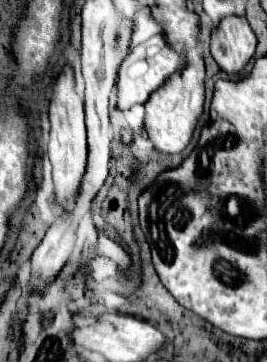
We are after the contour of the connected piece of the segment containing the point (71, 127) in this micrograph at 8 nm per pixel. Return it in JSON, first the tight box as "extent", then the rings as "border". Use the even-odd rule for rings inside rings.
{"extent":[48,68,88,206],"border":[[[64,68],[54,84],[54,96],[50,100],[50,142],[48,142],[48,158],[52,162],[52,176],[54,176],[54,190],[56,202],[60,206],[74,206],[84,174],[88,168],[88,144],[86,144],[86,122],[84,122],[84,104],[74,90],[74,72],[72,68]]]}

